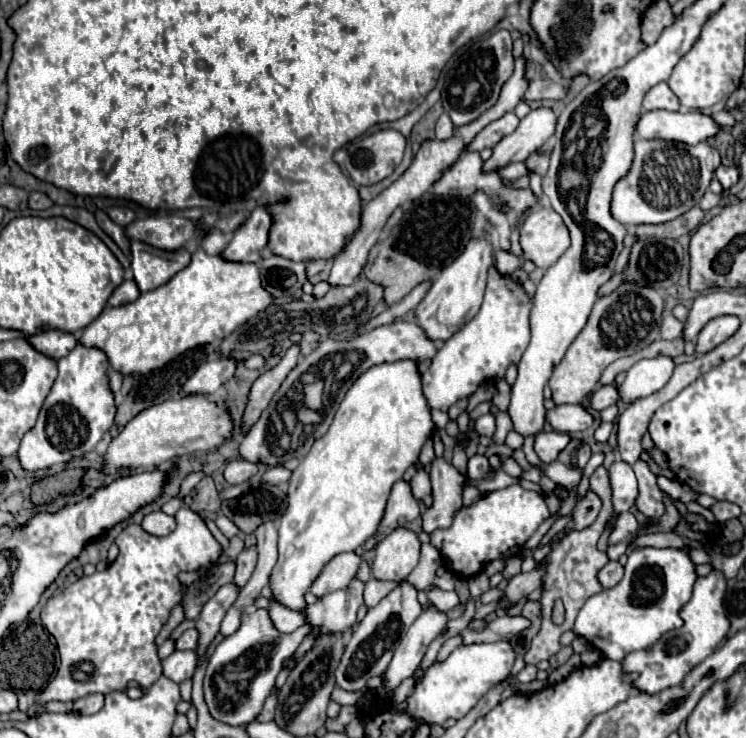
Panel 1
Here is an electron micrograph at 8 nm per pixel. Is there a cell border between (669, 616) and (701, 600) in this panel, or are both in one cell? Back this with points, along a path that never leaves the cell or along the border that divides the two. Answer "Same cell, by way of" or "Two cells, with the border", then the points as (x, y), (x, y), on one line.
Two cells, with the border (622, 662), (631, 652), (650, 650), (667, 632), (683, 626), (684, 622), (680, 613), (683, 606), (691, 599), (698, 577)

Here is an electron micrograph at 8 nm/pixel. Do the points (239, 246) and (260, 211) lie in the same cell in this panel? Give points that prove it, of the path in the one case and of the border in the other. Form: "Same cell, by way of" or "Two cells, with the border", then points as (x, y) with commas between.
Same cell, by way of (251, 232)

